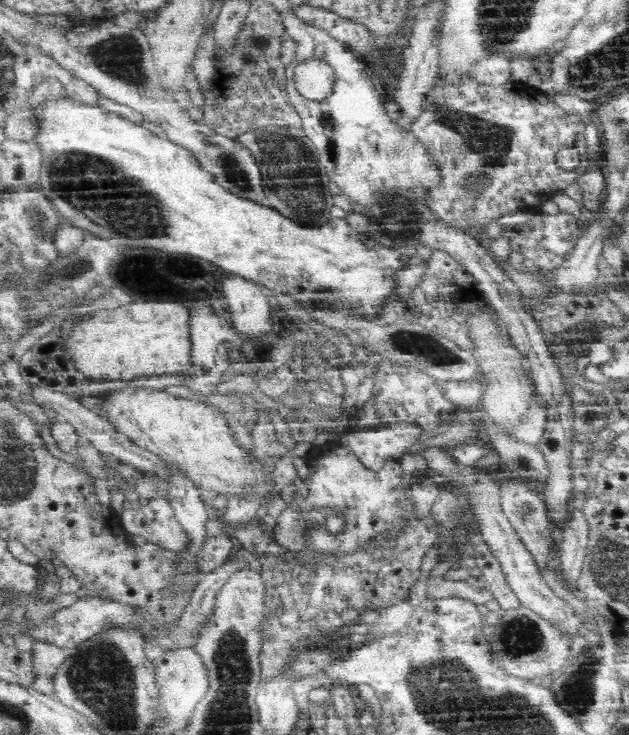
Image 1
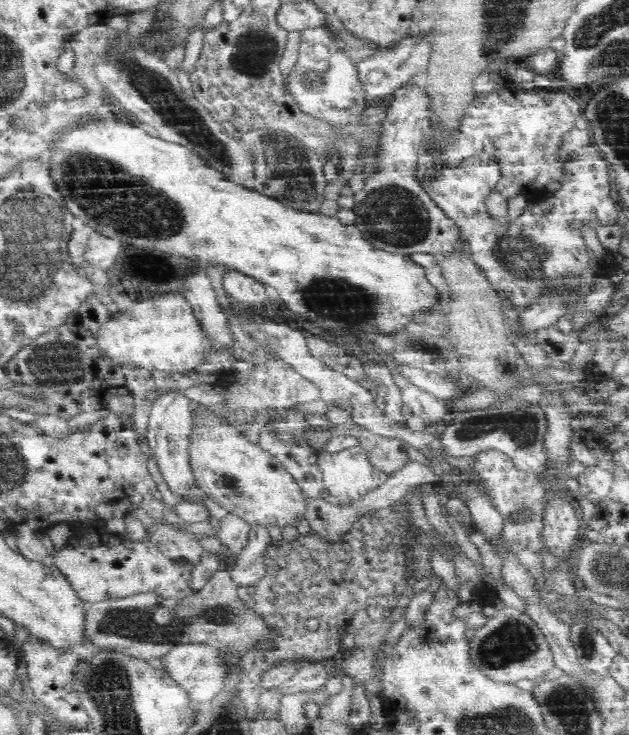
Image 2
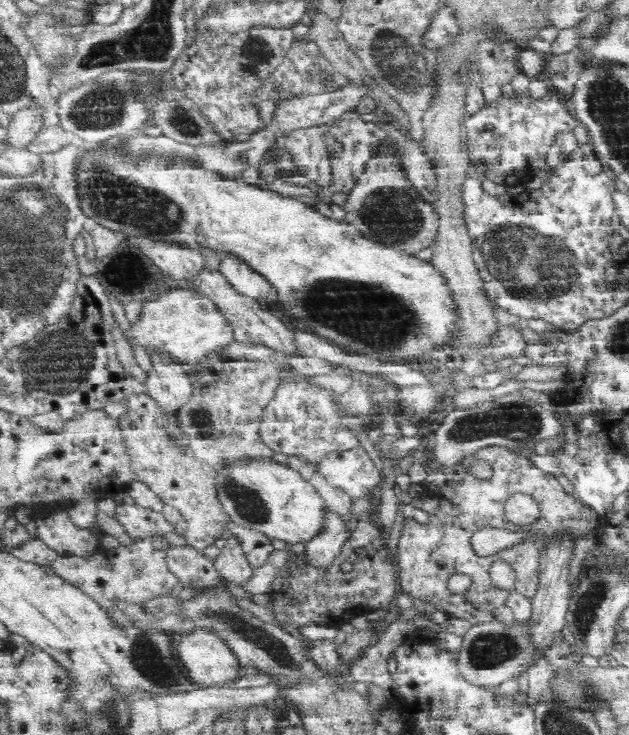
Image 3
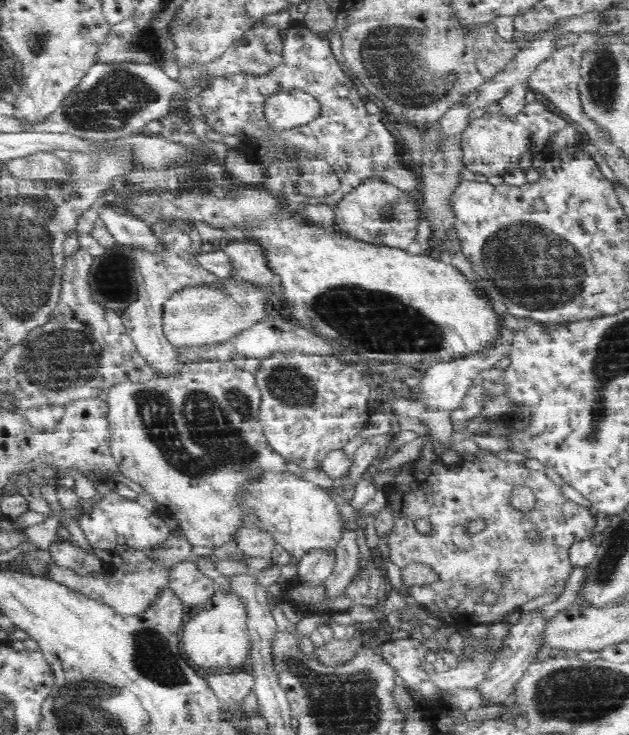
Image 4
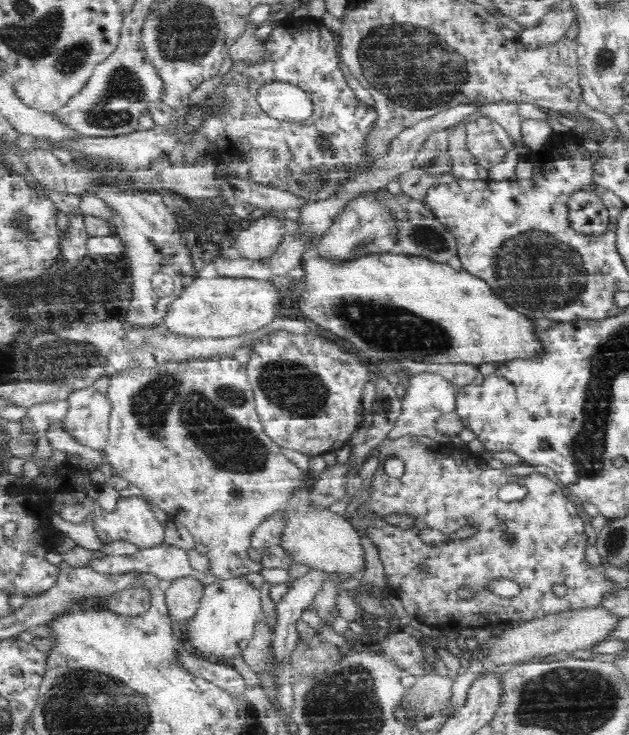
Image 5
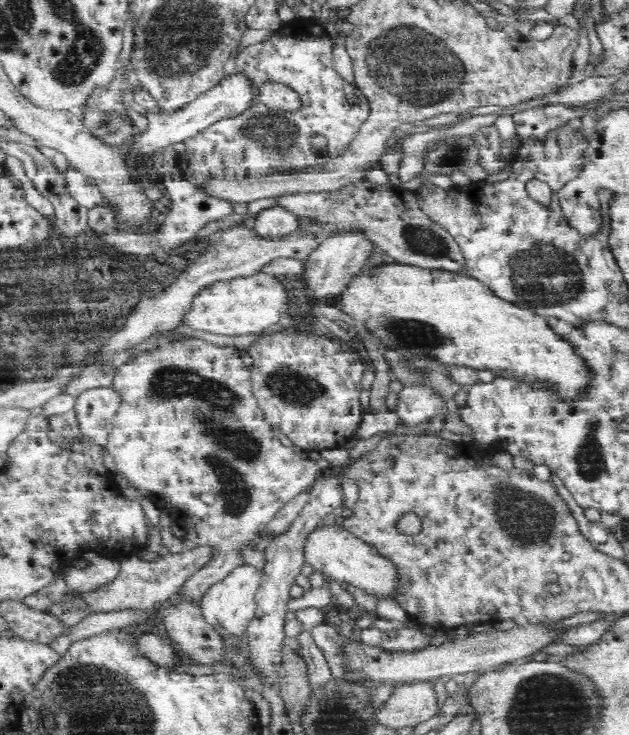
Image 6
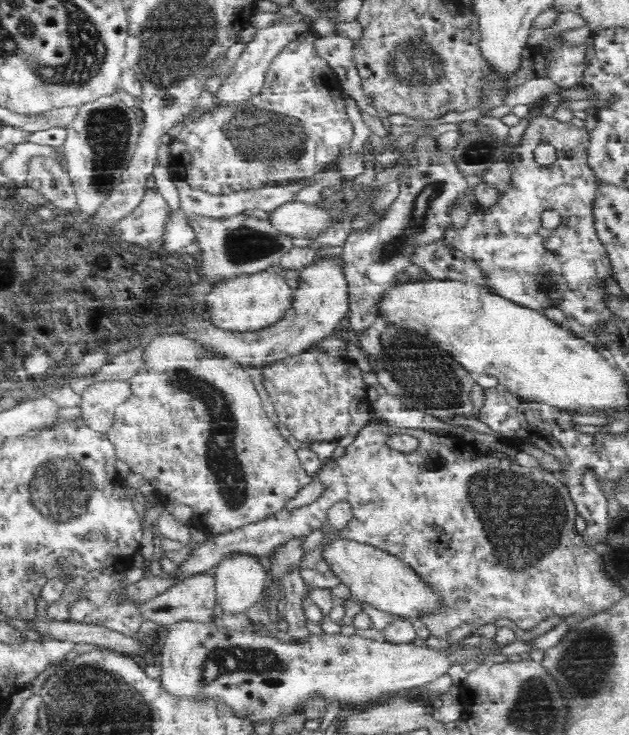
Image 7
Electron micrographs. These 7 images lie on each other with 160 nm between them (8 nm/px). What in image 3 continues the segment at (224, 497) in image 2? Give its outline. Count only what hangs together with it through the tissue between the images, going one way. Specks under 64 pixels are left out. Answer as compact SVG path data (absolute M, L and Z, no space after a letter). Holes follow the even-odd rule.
M240 457L222 464L214 475L214 487L218 501L230 520L246 528L260 531L271 539L279 539L296 544L308 542L321 529L324 513L327 510L324 501L314 491L314 487L304 481L302 475L288 465L280 464L273 458Z

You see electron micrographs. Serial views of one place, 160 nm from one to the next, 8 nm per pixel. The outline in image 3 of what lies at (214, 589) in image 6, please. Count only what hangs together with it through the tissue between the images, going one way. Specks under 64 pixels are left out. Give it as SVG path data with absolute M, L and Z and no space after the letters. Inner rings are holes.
M198 628L195 632L184 636L182 644L178 644L178 656L180 662L188 670L189 681L194 687L203 688L222 688L229 686L236 681L240 674L239 660L232 654L232 651L225 645L222 638L216 637L214 633L205 628Z

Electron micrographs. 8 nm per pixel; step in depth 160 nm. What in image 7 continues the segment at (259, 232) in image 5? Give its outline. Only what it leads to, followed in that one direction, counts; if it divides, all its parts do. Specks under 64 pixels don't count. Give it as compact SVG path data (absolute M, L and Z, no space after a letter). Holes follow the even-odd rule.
M292 200L269 212L270 224L297 242L316 239L331 225L333 214L315 204Z

